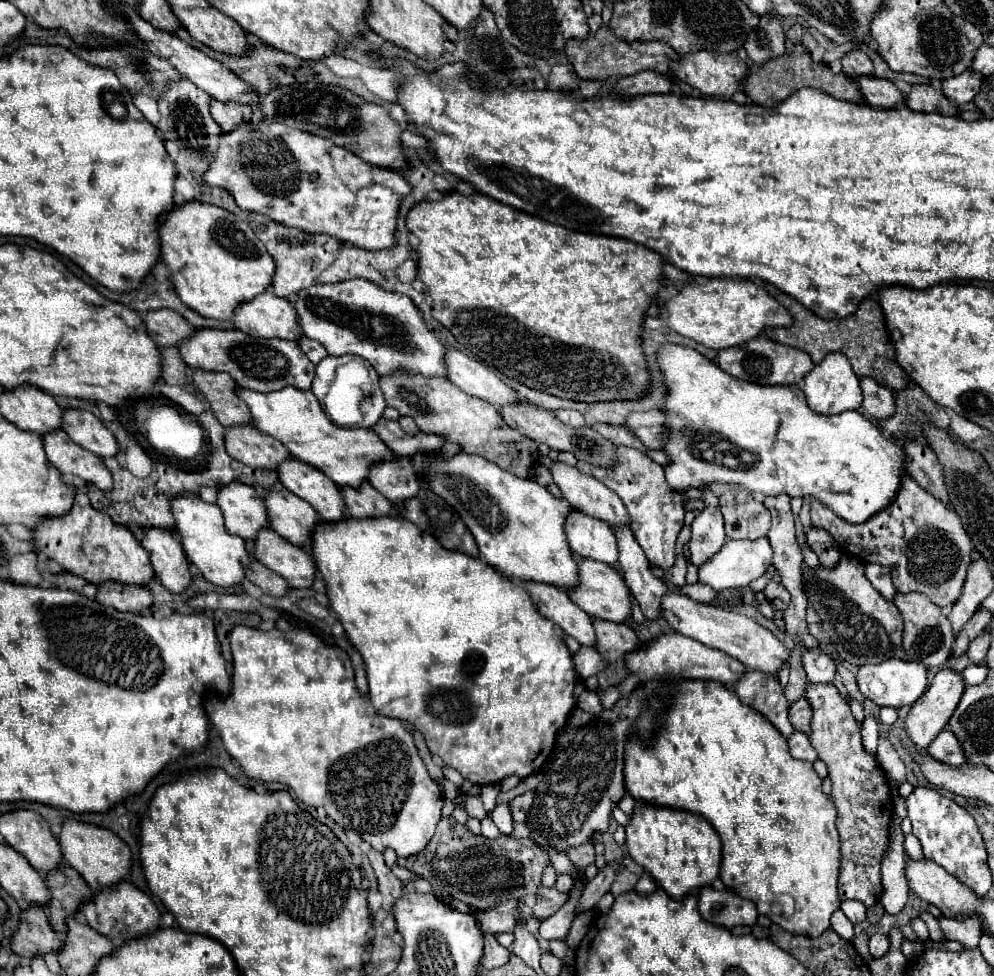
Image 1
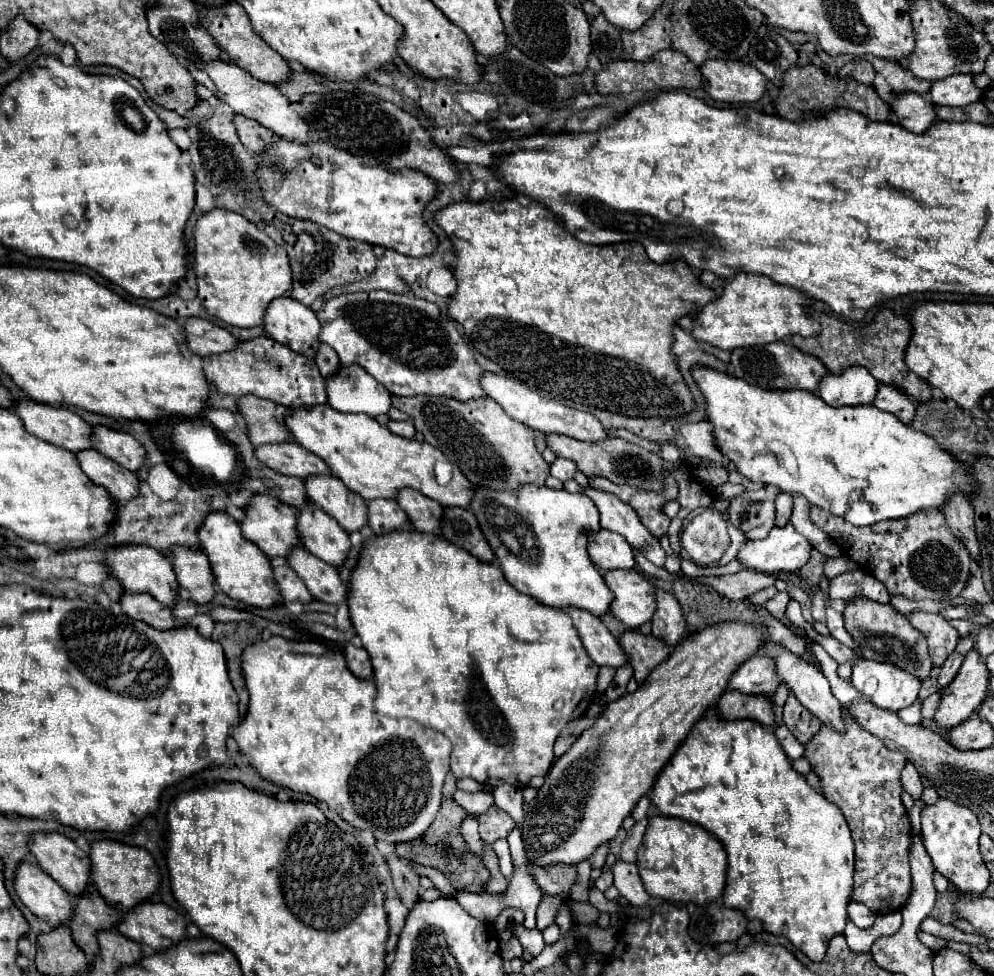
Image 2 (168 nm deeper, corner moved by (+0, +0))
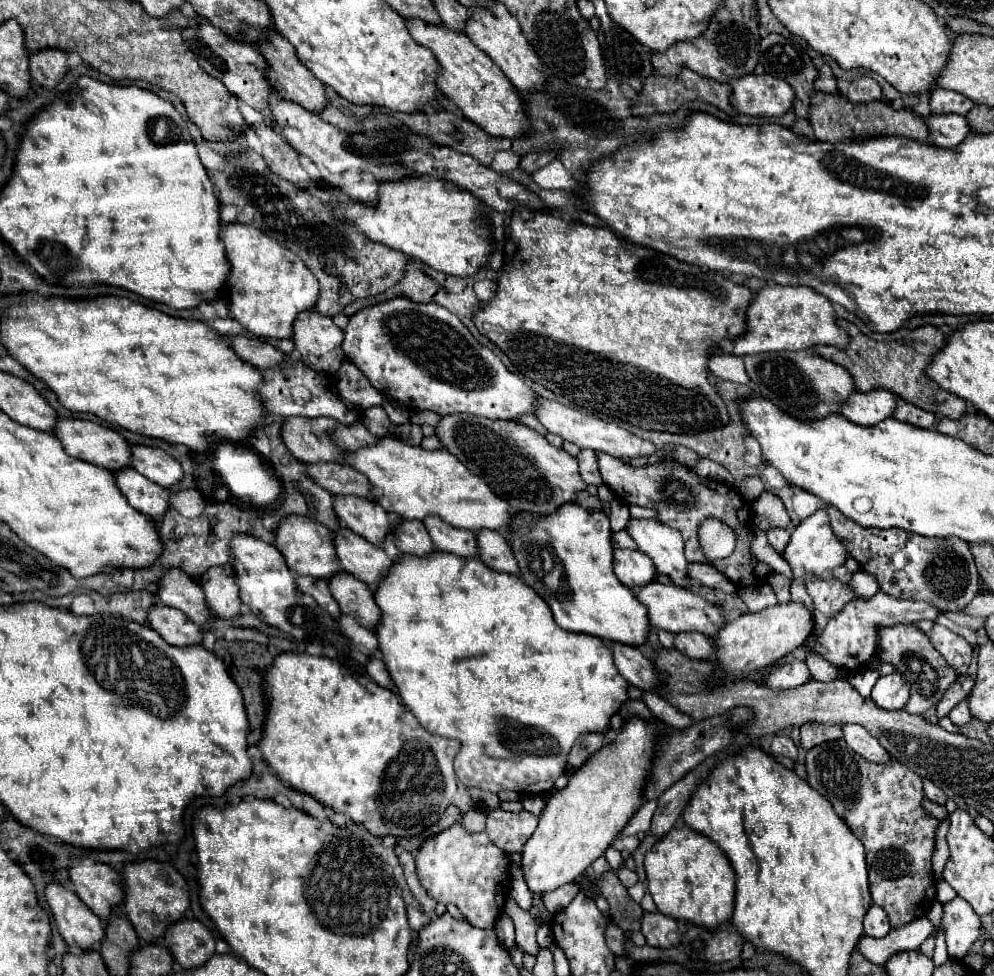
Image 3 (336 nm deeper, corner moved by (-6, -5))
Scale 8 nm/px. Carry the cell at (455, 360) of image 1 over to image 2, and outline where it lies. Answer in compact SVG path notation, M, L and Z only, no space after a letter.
M484 371L480 377L480 387L482 387L486 397L494 399L506 411L506 415L510 415L512 419L516 419L516 421L520 421L520 423L524 423L536 431L560 433L560 435L568 435L568 437L582 439L582 441L598 441L598 439L606 437L606 429L600 425L600 421L594 415L590 415L586 411L570 409L570 407L560 405L558 401L546 399L540 393L524 387L520 381L506 379L506 377L500 377L496 373Z

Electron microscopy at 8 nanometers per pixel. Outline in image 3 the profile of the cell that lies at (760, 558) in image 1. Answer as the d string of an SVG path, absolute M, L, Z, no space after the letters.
M818 510L812 516L808 516L806 520L800 522L800 526L792 532L790 544L786 546L786 554L782 554L786 558L786 562L792 566L794 576L806 576L810 572L818 572L818 574L828 574L834 568L842 566L848 560L848 550L842 548L842 542L838 540L838 536L834 534L832 526L830 526L830 516L826 510Z

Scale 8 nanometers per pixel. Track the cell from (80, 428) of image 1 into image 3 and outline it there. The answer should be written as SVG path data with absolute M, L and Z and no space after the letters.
M132 446L132 468L166 488L184 478L184 470L176 458L160 448L150 446Z

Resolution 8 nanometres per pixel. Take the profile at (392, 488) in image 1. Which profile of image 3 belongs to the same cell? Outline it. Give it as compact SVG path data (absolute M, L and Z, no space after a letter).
M438 516L426 518L424 524L426 524L426 528L432 536L432 542L436 544L438 550L450 552L450 554L456 554L462 558L476 558L478 556L478 544L476 544L474 532L454 528Z

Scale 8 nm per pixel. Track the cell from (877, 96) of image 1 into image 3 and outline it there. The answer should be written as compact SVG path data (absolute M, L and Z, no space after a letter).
M930 114L926 124L932 144L938 148L956 148L972 132L968 120L958 114Z

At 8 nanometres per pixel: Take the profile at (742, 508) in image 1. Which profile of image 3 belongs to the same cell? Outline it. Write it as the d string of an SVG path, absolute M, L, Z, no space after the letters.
M770 528L770 530L766 532L766 536L768 536L772 548L774 548L776 552L780 552L780 554L786 550L786 546L788 546L788 542L790 542L790 532L788 532L788 530L782 530L782 528Z

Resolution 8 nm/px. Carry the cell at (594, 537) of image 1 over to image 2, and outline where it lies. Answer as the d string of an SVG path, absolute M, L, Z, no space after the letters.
M598 529L588 535L588 557L602 571L634 567L634 553L628 541L608 529Z

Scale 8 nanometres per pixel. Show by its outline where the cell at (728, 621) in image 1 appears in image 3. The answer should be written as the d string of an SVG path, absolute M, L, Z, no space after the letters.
M844 724L842 730L844 730L846 744L854 752L864 756L866 760L876 762L876 764L888 764L892 760L892 754L868 730L864 730L862 726L858 726L858 724Z

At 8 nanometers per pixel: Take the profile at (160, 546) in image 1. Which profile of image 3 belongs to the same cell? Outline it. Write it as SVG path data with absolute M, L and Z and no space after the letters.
M210 568L200 580L208 606L218 618L234 620L242 614L242 600L238 596L236 578L226 568Z

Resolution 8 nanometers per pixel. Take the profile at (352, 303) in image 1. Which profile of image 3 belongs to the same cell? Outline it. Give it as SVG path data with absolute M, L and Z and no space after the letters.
M394 298L350 316L344 334L342 348L346 358L366 374L378 392L408 408L432 410L442 416L468 412L490 420L514 420L520 414L532 414L540 402L540 396L522 378L512 374L490 348L482 346L460 318L444 306Z

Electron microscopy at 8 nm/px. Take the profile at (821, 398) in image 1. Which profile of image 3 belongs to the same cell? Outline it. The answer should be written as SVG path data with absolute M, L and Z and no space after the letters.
M878 388L878 392L854 392L850 400L842 406L842 414L860 426L876 426L878 422L890 418L896 410L898 398L892 392L886 392L884 388Z

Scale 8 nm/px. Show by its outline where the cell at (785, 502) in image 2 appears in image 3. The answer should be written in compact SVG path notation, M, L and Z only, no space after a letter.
M764 492L758 502L752 504L754 512L754 524L760 526L760 530L770 530L770 528L786 528L790 522L790 516L782 504L782 500L770 492Z

